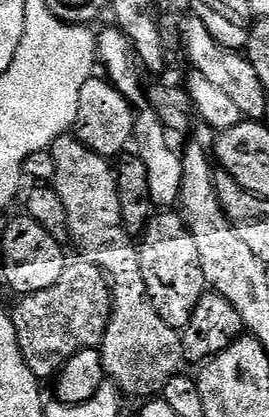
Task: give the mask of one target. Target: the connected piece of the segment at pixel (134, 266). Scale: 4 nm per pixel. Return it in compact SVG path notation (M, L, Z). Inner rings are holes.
M66 133L57 138L57 148L52 152L51 186L61 198L65 210L63 223L67 231L69 227L74 245L85 254L82 255L84 262L95 263L105 272L113 293L113 315L99 348L106 376L119 390L138 395L141 401L145 401L160 396L167 381L182 370L181 337L177 329L171 328L159 317L149 302L141 272L141 252L121 225L114 164L106 156L96 155L86 147L69 147L72 143L75 143L72 134Z

